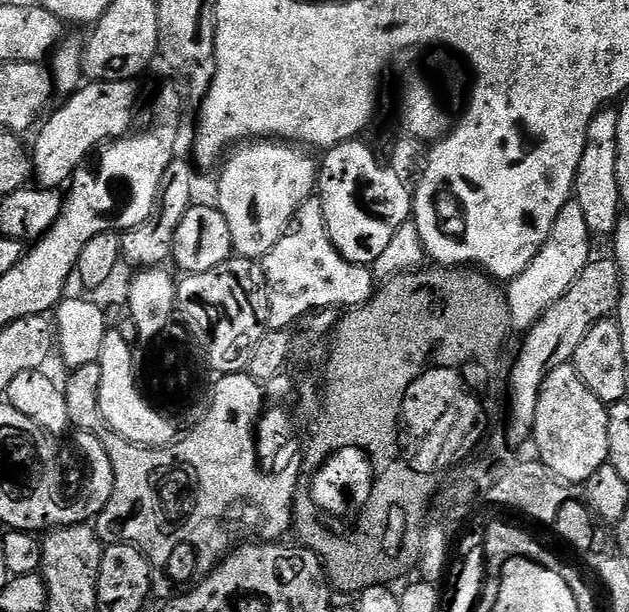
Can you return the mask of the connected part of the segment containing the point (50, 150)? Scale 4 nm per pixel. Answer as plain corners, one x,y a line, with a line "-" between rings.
90,80
66,100
69,102
62,109
57,109
50,115
49,122
42,127
41,134
37,137
37,142
31,145
32,176
40,188
57,189
64,186
72,178
74,171
86,164
94,150
126,136
134,128
133,112
137,109
135,85
132,80

